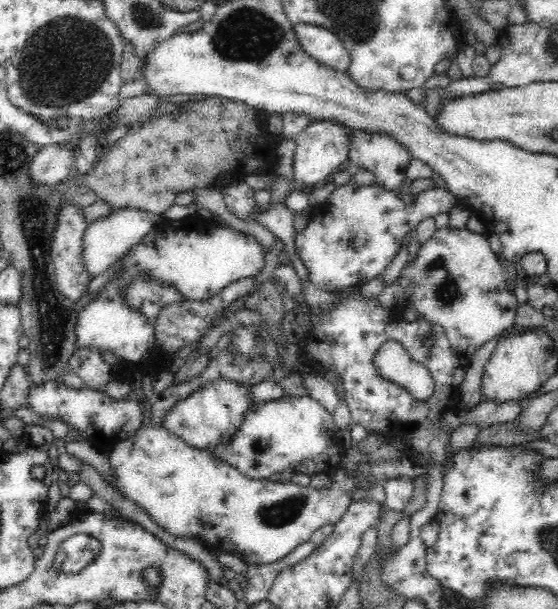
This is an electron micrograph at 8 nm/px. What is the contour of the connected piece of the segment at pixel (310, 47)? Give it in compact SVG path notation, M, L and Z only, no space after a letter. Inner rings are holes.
M303 23L294 25L294 31L303 51L307 52L310 58L336 72L348 72L351 54L343 47L336 34L325 27Z

